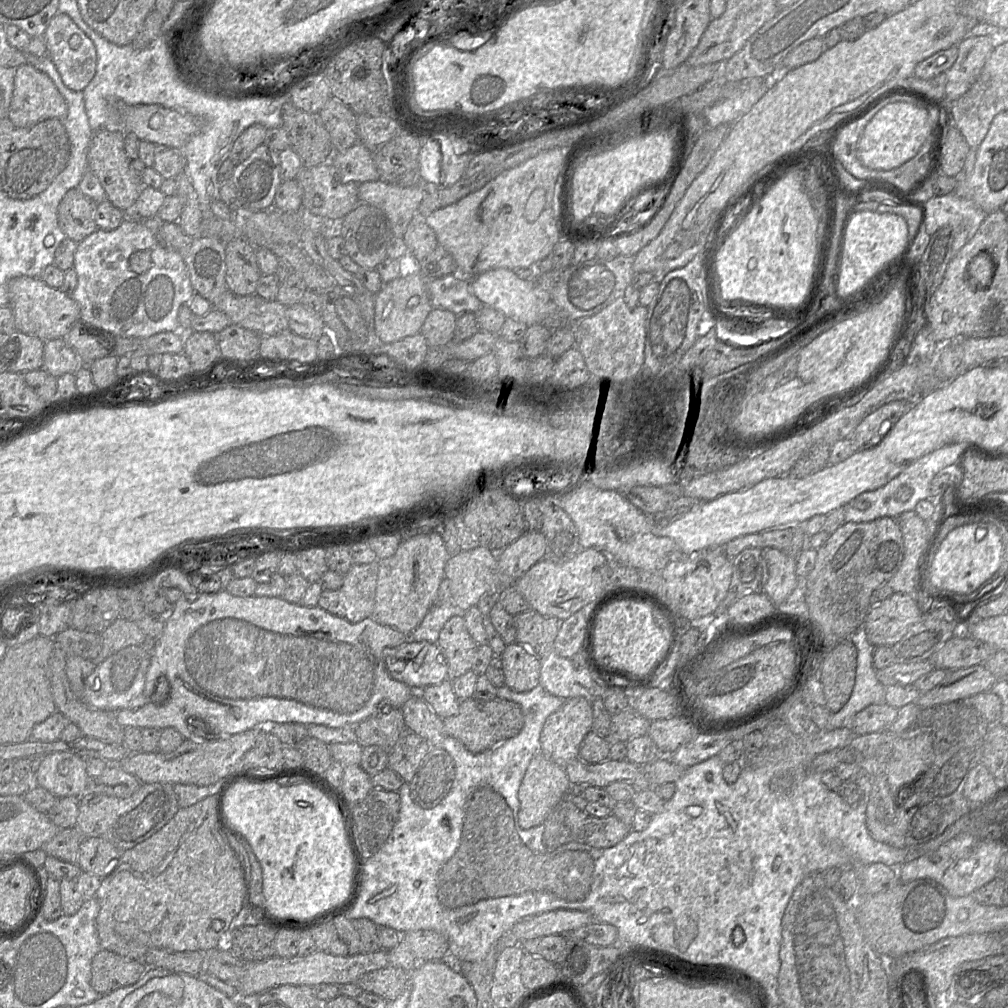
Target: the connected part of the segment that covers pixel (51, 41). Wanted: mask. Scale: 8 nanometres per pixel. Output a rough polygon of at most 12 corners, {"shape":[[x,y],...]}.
{"shape":[[64,13],[43,38],[64,84],[82,91],[96,72],[92,40]]}

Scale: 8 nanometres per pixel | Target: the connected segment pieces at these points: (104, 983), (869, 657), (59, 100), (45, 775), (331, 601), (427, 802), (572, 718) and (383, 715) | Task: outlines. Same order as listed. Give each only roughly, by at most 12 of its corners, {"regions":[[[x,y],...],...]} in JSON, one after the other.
{"regions":[[[102,949],[92,961],[90,984],[106,995],[136,983],[141,960]],[[864,623],[849,636],[857,649],[848,702],[831,713],[827,730],[850,725],[872,704],[884,704],[886,687],[873,665]],[[17,67],[8,118],[20,128],[63,120],[51,78]],[[45,755],[37,785],[57,798],[89,787],[86,759]],[[379,559],[353,564],[317,606],[356,623],[372,615]],[[431,747],[409,782],[412,801],[436,807],[455,777],[452,756]],[[565,700],[544,723],[541,753],[566,766],[592,729],[591,701]],[[401,709],[359,723],[357,742],[390,751],[407,731]]]}

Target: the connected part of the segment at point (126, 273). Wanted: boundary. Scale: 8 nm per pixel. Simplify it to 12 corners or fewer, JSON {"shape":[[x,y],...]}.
{"shape":[[142,221],[78,243],[80,322],[179,332],[184,260]]}

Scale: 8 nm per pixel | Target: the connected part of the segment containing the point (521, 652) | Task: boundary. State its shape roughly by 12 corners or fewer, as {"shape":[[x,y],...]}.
{"shape":[[513,642],[500,656],[505,685],[540,685],[541,659]]}

